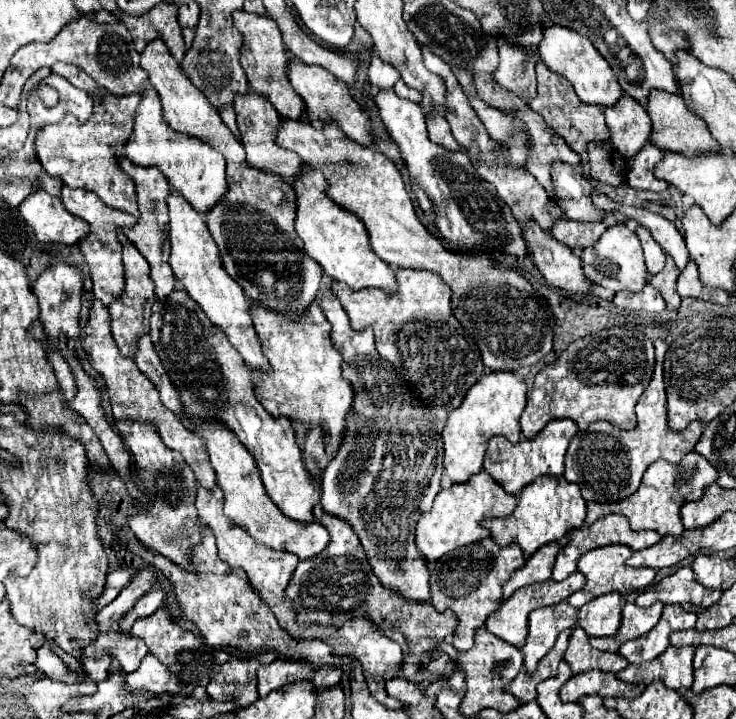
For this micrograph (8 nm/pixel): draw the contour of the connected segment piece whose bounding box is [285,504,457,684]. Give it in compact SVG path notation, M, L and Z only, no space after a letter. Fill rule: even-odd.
M319 504L313 508L313 514L315 520L327 528L331 540L323 552L315 554L315 558L299 562L291 576L291 582L287 584L285 594L295 604L299 624L329 624L341 628L343 622L353 620L355 616L357 618L363 616L373 620L379 626L379 630L395 630L405 636L409 646L409 652L403 656L401 664L401 676L405 680L429 684L443 674L453 674L453 664L445 664L443 668L431 668L437 664L427 662L423 664L423 658L427 652L435 650L439 642L443 642L449 634L453 634L457 624L455 614L453 612L441 614L431 604L411 602L383 588L377 576L371 572L367 556L351 526L339 518L331 518L329 514L325 514ZM421 666L425 666L423 672Z

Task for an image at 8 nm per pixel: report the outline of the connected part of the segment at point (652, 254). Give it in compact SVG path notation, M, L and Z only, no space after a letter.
M637 226L635 232L637 232L639 240L641 240L641 246L643 246L643 252L645 252L645 264L647 264L649 274L657 274L665 266L665 252L657 246L657 242L653 240L651 232L645 226Z

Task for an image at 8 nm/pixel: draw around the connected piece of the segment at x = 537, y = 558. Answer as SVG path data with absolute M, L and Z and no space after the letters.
M561 540L549 542L547 548L539 548L531 558L527 558L523 568L515 570L515 574L511 574L509 582L503 586L503 596L511 596L521 586L549 580L553 564L555 564L555 556L563 548L563 544L565 544L565 540L563 542Z

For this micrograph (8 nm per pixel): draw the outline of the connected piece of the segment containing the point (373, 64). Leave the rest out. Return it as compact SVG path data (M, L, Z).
M373 54L371 62L369 62L367 78L369 78L371 86L375 86L375 88L393 88L395 82L399 80L399 72L395 68L387 66L385 62L381 62L381 58L377 54Z

